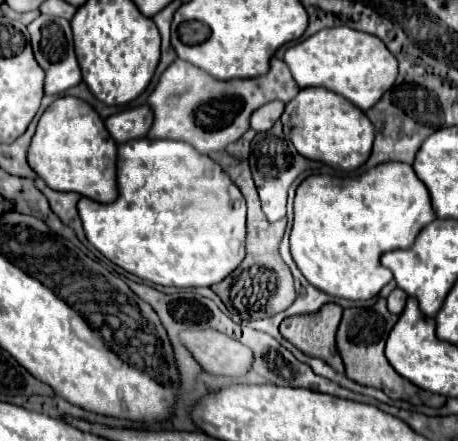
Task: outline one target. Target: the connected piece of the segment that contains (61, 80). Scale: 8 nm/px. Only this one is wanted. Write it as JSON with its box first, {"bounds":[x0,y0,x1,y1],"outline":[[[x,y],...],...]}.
{"bounds":[27,16,81,94],"outline":[[[39,16],[27,26],[31,34],[31,46],[37,64],[45,72],[45,94],[59,94],[65,92],[81,82],[81,70],[73,52],[73,36],[71,26],[65,18],[53,18],[53,16]]]}

